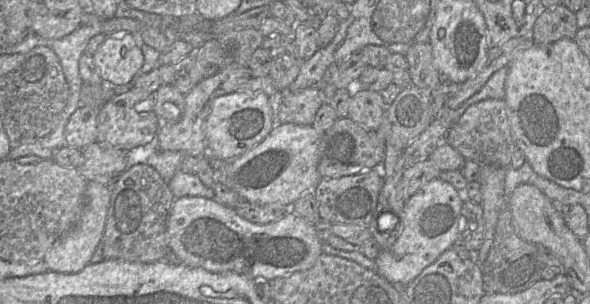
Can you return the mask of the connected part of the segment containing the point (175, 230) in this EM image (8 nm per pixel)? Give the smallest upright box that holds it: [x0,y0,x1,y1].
[166,196,323,281]

